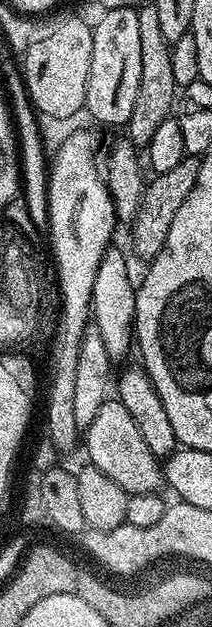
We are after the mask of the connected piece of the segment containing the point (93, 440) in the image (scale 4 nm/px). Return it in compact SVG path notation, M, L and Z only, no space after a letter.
M107 399L104 407L96 411L96 419L84 431L84 449L89 464L95 465L112 483L117 483L127 495L131 493L158 493L164 485L164 469L159 458L148 451L128 407L117 399Z

